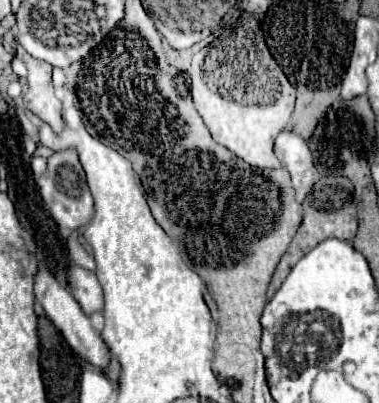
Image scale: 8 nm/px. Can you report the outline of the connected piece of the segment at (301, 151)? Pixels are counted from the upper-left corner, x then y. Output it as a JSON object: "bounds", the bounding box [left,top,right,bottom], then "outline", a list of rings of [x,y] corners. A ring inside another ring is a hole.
{"bounds":[275,129,321,201],"outline":[[[285,129],[275,139],[275,155],[291,175],[297,201],[303,201],[311,187],[321,179],[321,173],[315,169],[307,141],[299,133]]]}

